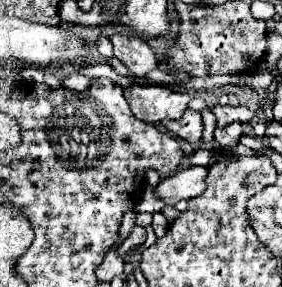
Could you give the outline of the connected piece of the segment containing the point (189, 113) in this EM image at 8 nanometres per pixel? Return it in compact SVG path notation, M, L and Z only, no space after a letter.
M186 110L178 120L164 120L162 126L168 132L172 132L172 134L176 134L182 140L192 142L192 144L194 142L200 142L202 130L204 130L202 116L200 116L200 112L194 112L194 110Z

